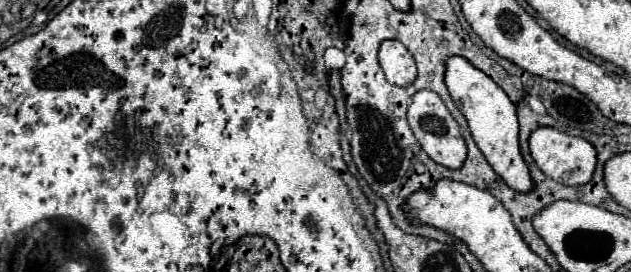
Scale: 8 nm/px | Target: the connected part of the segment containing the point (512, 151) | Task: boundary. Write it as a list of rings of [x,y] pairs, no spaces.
[[[452,55],[446,59],[446,73],[444,83],[450,91],[452,101],[460,109],[460,113],[466,117],[472,139],[476,141],[478,149],[488,159],[490,167],[504,177],[508,187],[524,193],[532,189],[532,179],[528,173],[528,167],[520,155],[520,143],[518,143],[518,119],[516,119],[516,107],[506,95],[506,91],[496,85],[484,71],[476,69],[468,59],[460,55]]]

